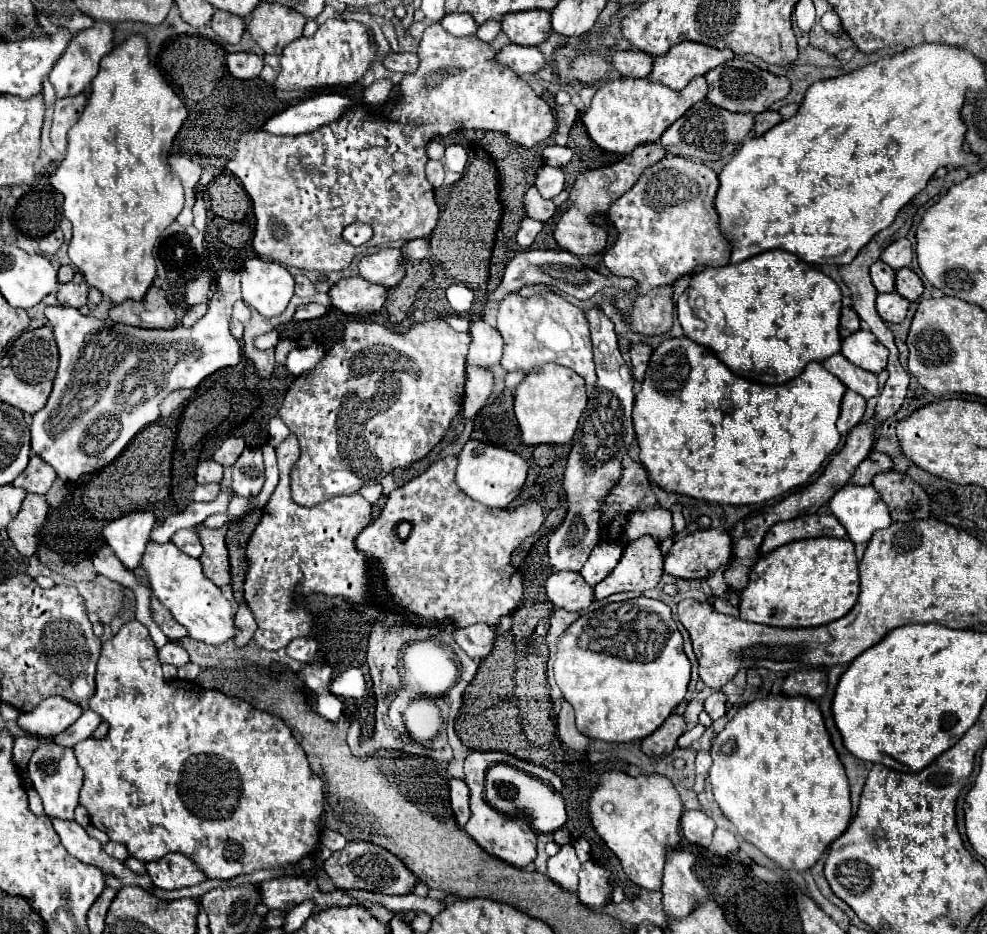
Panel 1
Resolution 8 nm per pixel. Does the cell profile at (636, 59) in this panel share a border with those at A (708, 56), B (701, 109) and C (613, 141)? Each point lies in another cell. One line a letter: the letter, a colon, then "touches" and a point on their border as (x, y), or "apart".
A: touches (652, 66)
B: apart
C: touches (634, 77)

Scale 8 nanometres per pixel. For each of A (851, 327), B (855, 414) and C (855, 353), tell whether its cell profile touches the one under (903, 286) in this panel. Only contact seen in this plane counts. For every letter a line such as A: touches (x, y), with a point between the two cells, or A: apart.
A: apart
B: apart
C: apart

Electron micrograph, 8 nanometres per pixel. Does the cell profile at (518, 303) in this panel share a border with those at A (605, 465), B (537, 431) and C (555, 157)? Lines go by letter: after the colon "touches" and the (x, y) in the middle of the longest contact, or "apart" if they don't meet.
A: touches (592, 349)
B: touches (563, 366)
C: apart

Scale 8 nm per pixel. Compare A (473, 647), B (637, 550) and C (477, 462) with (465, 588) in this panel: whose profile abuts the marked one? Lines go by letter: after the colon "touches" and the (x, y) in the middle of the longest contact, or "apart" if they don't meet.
A: touches (477, 623)
B: apart
C: touches (470, 496)

